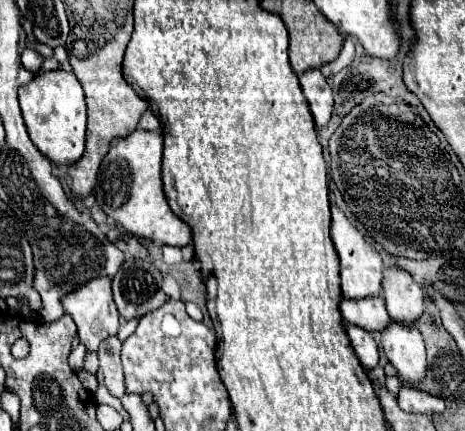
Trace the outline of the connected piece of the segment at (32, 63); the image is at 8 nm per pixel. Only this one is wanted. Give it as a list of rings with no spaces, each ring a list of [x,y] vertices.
[[[25,48],[21,53],[21,63],[29,71],[37,73],[42,65],[44,57],[38,52]]]

